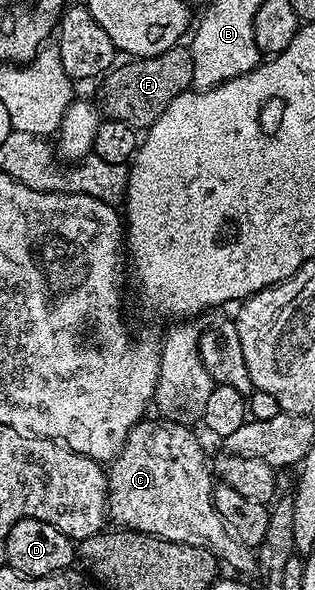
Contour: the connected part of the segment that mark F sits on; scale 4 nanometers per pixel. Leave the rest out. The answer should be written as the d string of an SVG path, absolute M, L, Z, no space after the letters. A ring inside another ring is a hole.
M181 47L168 49L154 57L138 57L126 62L126 65L118 64L100 78L101 90L96 97L99 112L102 118L127 123L135 130L144 131L155 123L170 102L176 101L180 93L192 86L193 65L189 62L188 52Z

